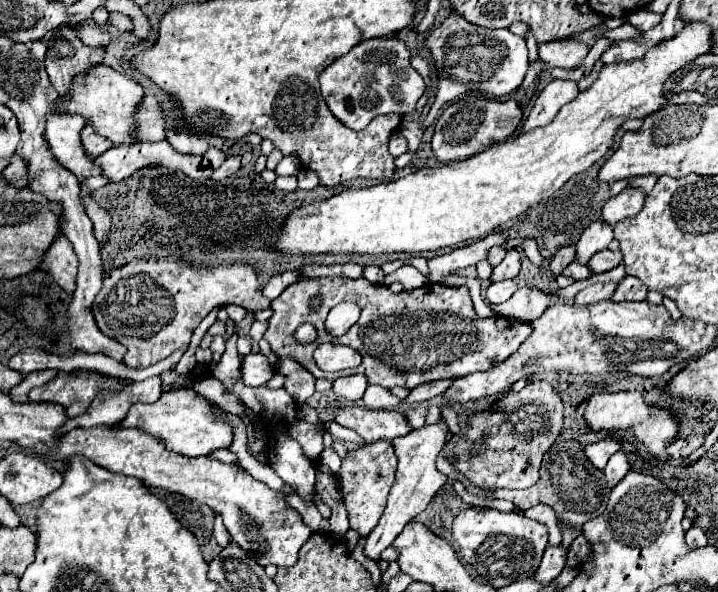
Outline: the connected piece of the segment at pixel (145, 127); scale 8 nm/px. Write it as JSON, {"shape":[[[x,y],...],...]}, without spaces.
{"shape":[[[147,95],[141,105],[139,111],[135,113],[137,119],[137,135],[143,141],[163,141],[165,139],[165,119],[163,119],[163,111],[161,105],[155,97]]]}

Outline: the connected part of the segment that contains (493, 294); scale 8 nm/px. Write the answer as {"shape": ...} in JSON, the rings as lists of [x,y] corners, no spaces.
{"shape":[[[499,281],[499,283],[493,283],[487,287],[487,293],[485,293],[485,299],[489,303],[503,303],[507,299],[511,299],[511,295],[519,289],[517,281]]]}

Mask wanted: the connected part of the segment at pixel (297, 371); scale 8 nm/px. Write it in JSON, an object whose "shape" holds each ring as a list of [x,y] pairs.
{"shape":[[[281,359],[277,373],[285,377],[285,389],[297,405],[303,405],[315,393],[315,377],[301,363],[295,363],[295,359]]]}

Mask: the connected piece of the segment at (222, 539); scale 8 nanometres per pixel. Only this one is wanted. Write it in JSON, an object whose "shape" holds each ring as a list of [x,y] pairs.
{"shape":[[[219,517],[215,519],[215,531],[213,531],[213,537],[217,539],[217,543],[219,543],[223,549],[229,545],[229,531],[225,529],[225,525],[221,523]]]}

